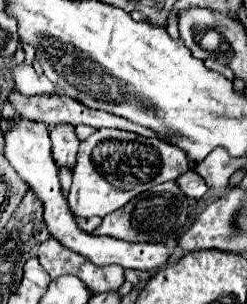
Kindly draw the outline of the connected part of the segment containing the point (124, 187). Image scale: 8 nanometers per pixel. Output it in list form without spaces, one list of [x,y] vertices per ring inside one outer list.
[[[98,129],[80,145],[68,205],[76,217],[106,217],[132,201],[138,193],[158,183],[178,179],[186,171],[188,157],[174,145],[128,131]]]

